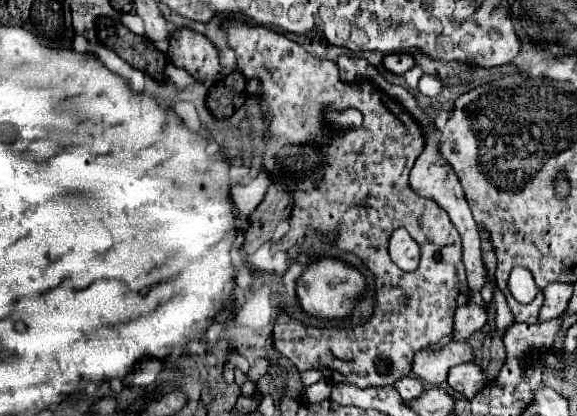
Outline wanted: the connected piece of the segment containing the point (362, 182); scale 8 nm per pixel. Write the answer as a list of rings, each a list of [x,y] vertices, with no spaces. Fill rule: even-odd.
[[[228,21],[224,25],[228,31],[230,47],[236,51],[238,69],[246,79],[260,81],[260,107],[264,113],[266,129],[264,129],[264,159],[262,169],[266,169],[270,183],[280,183],[288,189],[288,195],[294,199],[292,215],[290,215],[290,231],[272,245],[272,251],[288,251],[298,239],[304,237],[306,229],[314,229],[322,235],[322,239],[332,239],[336,235],[334,245],[344,253],[354,253],[364,267],[374,275],[374,315],[362,323],[360,327],[304,327],[298,319],[290,317],[284,307],[280,307],[278,317],[274,321],[274,347],[288,357],[298,371],[320,369],[326,373],[330,383],[352,383],[356,387],[370,385],[392,385],[400,375],[410,373],[412,357],[416,351],[436,345],[442,337],[452,333],[452,317],[454,309],[462,303],[468,303],[470,291],[466,285],[466,273],[460,259],[460,235],[452,225],[450,217],[444,209],[432,201],[418,197],[408,185],[408,173],[412,163],[418,159],[424,149],[424,133],[412,121],[404,109],[384,95],[372,83],[342,83],[338,77],[338,67],[334,61],[318,59],[310,55],[302,45],[294,43],[282,33],[276,33],[266,27],[250,27],[238,21]],[[346,109],[358,109],[364,115],[364,123],[360,129],[336,127],[328,123],[326,113],[336,111],[342,113]],[[322,133],[334,133],[334,153],[324,153],[324,145],[328,145]],[[309,135],[320,135],[320,145],[310,145]],[[404,227],[410,237],[420,245],[420,265],[412,273],[400,271],[388,257],[388,237],[394,229]],[[380,359],[388,359],[388,373],[380,373],[376,363]]]

